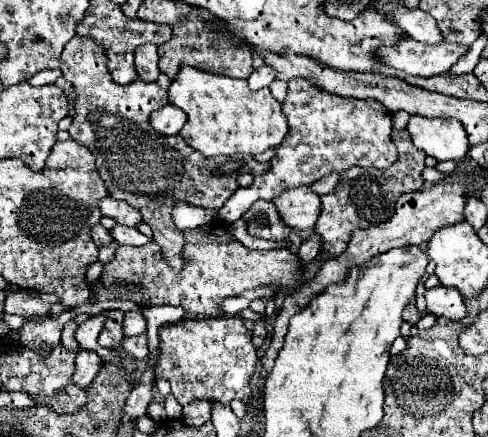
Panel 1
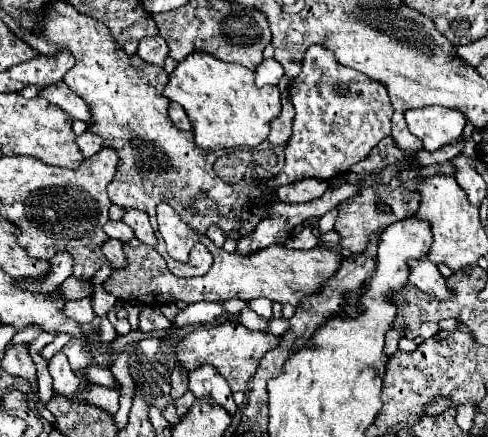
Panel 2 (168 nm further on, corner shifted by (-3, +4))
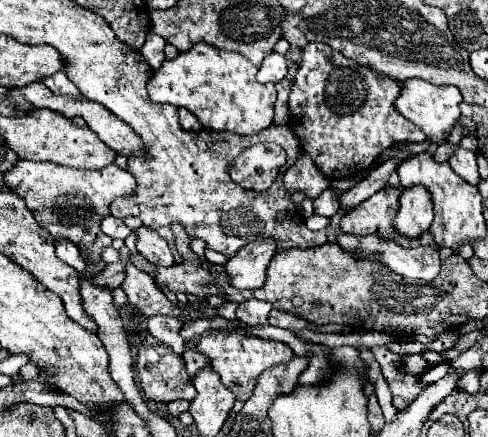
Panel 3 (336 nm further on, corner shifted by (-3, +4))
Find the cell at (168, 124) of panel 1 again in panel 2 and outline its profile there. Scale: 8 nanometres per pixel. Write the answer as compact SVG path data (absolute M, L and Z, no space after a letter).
M175 102L169 104L169 118L171 118L171 122L173 122L177 128L181 128L181 130L191 130L191 124L189 124L189 120L187 120L187 116L185 116L185 110L183 110L179 104L175 104Z

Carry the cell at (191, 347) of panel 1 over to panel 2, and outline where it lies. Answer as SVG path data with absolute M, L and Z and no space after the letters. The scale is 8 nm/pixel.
M225 320L217 326L209 326L209 328L201 328L185 334L185 338L181 338L175 348L175 356L177 356L175 366L185 368L187 372L193 372L203 364L211 364L227 380L231 392L247 392L249 380L255 374L259 360L277 344L279 344L279 338L269 332L255 332L235 320Z

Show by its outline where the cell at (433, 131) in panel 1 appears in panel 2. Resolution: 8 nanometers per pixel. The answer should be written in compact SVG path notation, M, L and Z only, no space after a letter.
M425 106L425 108L417 108L417 110L407 110L405 122L407 122L409 132L415 134L423 142L423 148L429 152L457 142L467 124L465 116L461 116L461 112L457 112L453 108L445 108L445 106Z

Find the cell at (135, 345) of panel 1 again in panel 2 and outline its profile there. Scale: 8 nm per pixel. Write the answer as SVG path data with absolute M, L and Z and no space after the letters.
M143 306L141 314L139 314L139 330L149 334L149 332L159 332L169 328L171 322L163 316L163 312L155 306Z

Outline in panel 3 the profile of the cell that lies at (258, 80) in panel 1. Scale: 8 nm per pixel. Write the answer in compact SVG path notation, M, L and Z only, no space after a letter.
M271 52L263 60L263 64L261 64L259 72L257 72L257 80L261 84L265 84L265 82L281 82L285 76L287 76L287 60L285 60L285 56L281 56L277 52Z

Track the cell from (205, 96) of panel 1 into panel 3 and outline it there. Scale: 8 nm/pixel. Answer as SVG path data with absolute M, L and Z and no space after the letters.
M199 42L191 50L179 52L179 56L175 56L173 60L165 60L161 68L155 70L153 76L149 78L147 90L153 102L187 108L191 114L199 118L203 128L211 128L217 132L227 130L233 134L251 136L273 124L273 104L275 104L275 84L259 84L255 80L255 74L257 74L257 66L249 64L245 56L229 52L229 50L219 50L215 46Z

